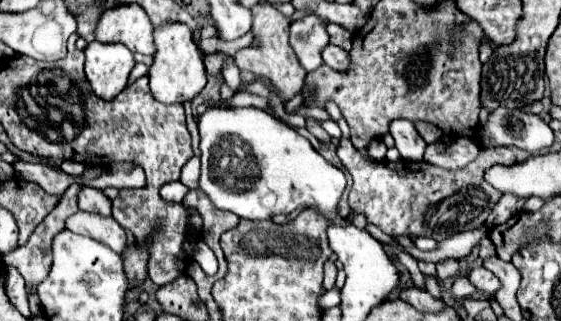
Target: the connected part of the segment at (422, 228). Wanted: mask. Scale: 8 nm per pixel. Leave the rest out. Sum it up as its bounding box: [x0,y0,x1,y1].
[337,138,519,242]

